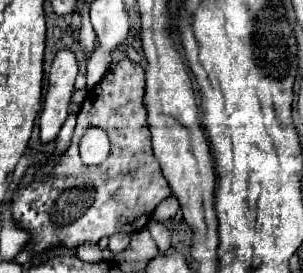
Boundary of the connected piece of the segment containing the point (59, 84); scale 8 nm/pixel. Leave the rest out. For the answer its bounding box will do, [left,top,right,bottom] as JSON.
[39,50,77,142]

